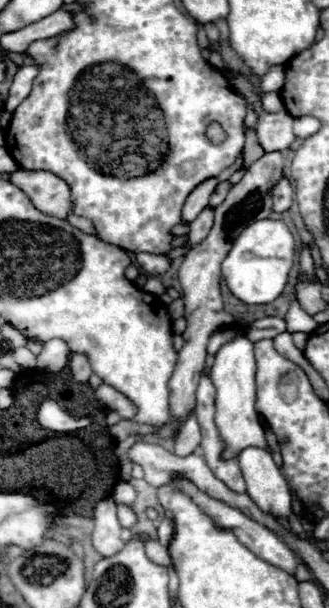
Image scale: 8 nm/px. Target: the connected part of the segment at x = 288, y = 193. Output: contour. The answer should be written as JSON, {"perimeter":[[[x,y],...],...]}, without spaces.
{"perimeter":[[[281,178],[277,182],[277,186],[273,188],[273,202],[275,202],[275,206],[273,206],[275,212],[289,210],[291,202],[293,202],[293,188],[291,188],[291,184],[289,184],[287,178]]]}

